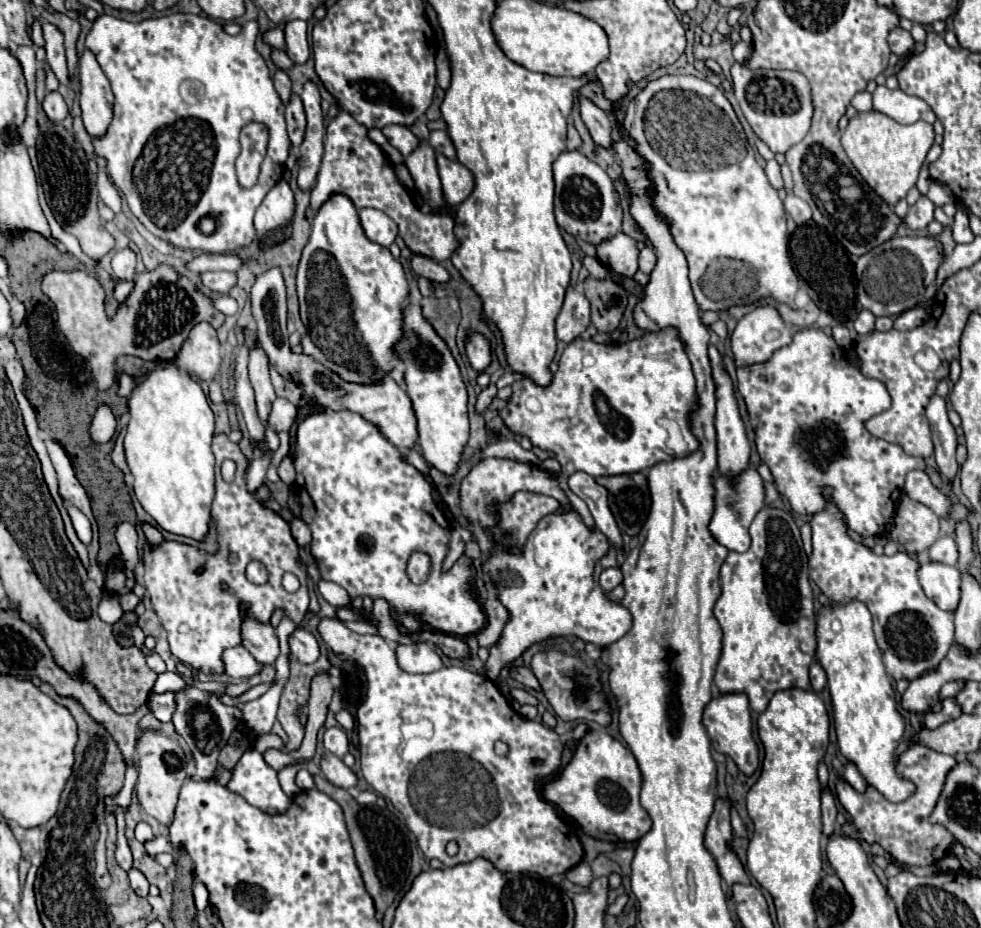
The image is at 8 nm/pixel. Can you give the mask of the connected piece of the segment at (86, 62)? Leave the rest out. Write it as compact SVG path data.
M92 51L80 55L80 107L86 131L92 139L104 137L112 121L114 95Z

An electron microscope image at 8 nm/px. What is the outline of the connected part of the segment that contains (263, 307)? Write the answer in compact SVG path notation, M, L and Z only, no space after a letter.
M272 267L264 271L262 275L256 277L252 289L250 289L250 301L252 301L252 315L256 321L256 333L262 349L268 355L270 365L284 377L302 387L306 395L316 405L340 411L340 409L350 409L354 413L360 413L368 421L380 427L382 435L390 439L398 449L412 449L416 439L418 439L418 429L416 429L416 415L412 409L412 401L408 393L392 379L386 377L380 383L374 385L356 385L356 383L346 383L342 381L336 373L328 371L322 367L316 359L306 357L306 355L294 355L288 345L288 331L286 331L286 287L284 287L284 277L280 267Z

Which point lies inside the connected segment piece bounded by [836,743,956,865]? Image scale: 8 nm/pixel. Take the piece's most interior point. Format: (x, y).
(904, 829)

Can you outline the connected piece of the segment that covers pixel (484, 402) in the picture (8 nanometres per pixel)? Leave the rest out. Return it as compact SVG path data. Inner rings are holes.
M490 385L490 387L486 387L480 395L478 395L478 399L476 399L476 413L484 413L486 411L486 407L490 405L490 401L496 397L496 385Z

